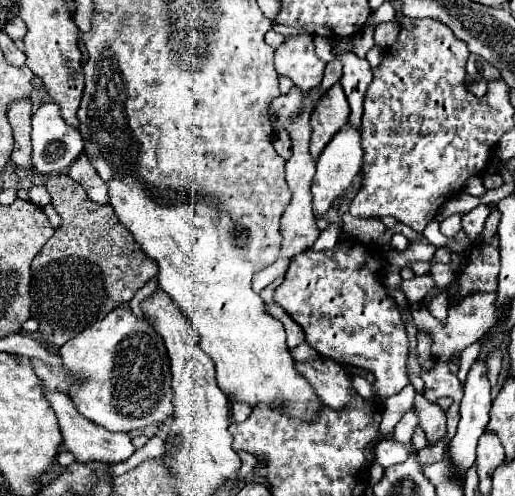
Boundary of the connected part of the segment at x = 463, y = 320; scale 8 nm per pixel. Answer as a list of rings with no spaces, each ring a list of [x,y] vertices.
[[[476,292],[476,294],[470,294],[466,296],[462,302],[458,304],[452,304],[450,310],[448,310],[448,318],[446,322],[440,322],[436,320],[428,308],[422,304],[422,302],[416,302],[412,304],[412,318],[414,318],[414,324],[420,332],[426,332],[430,334],[430,340],[432,340],[432,354],[434,354],[434,360],[436,362],[450,362],[450,358],[456,354],[456,352],[462,352],[466,346],[478,342],[486,330],[490,330],[496,322],[498,322],[498,314],[496,314],[496,294],[494,292]]]

